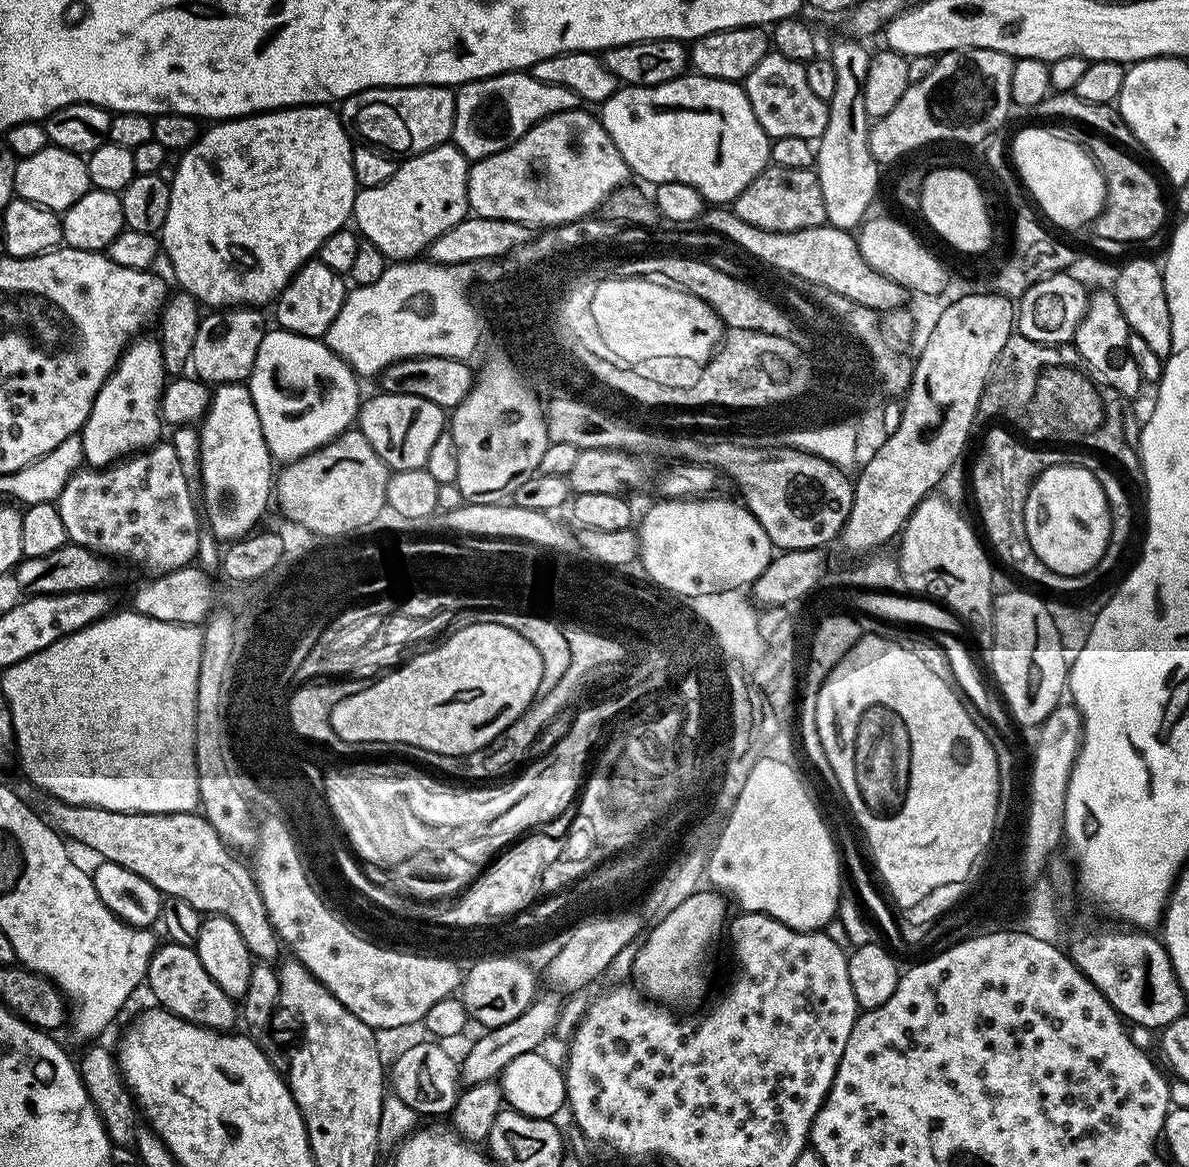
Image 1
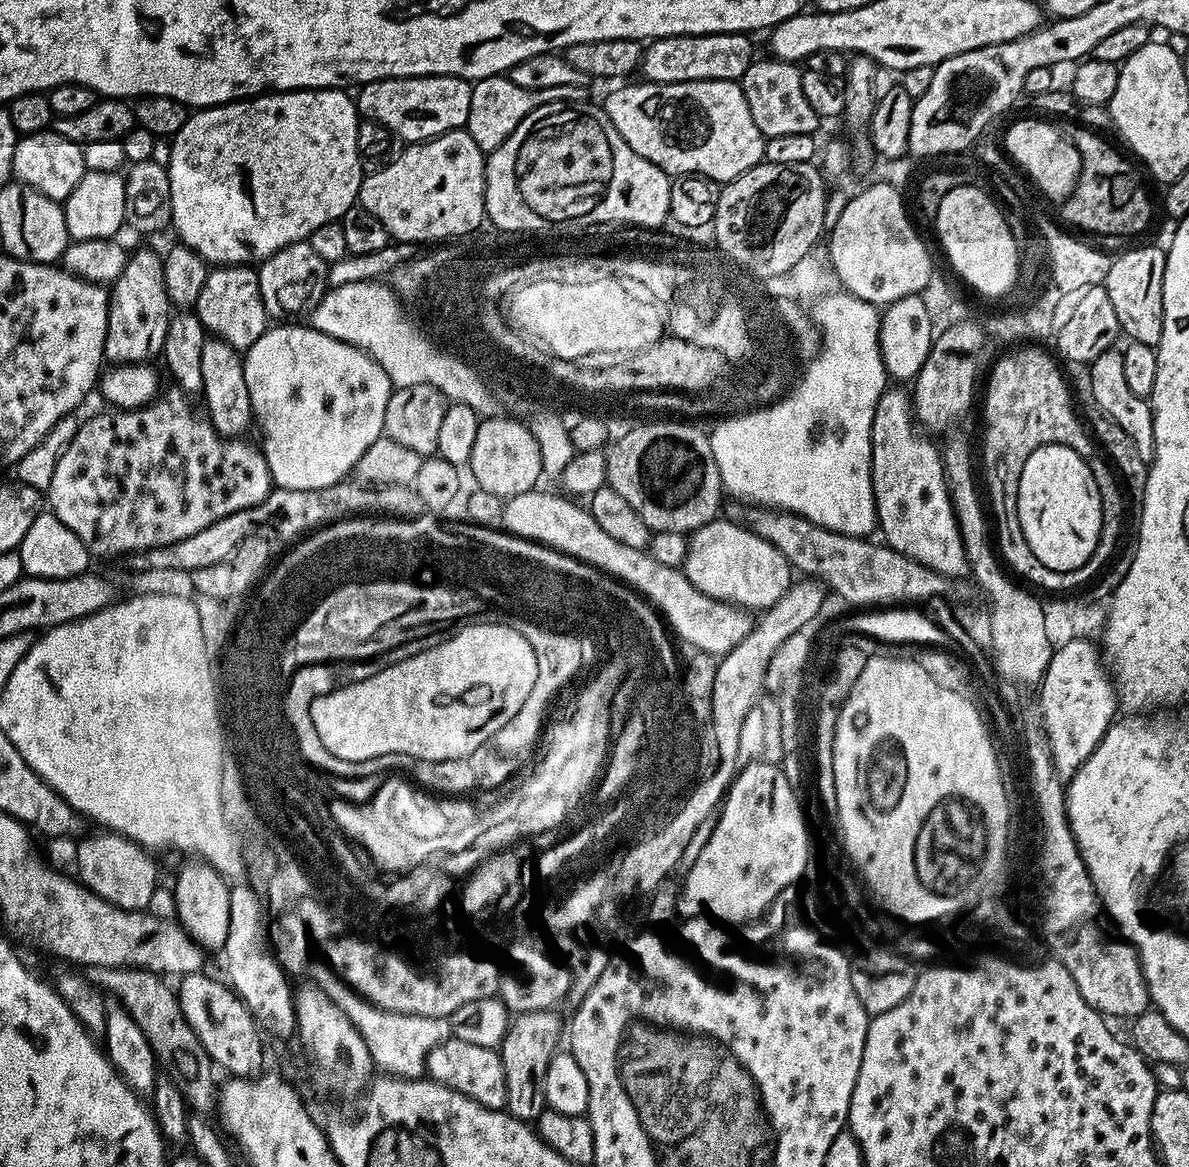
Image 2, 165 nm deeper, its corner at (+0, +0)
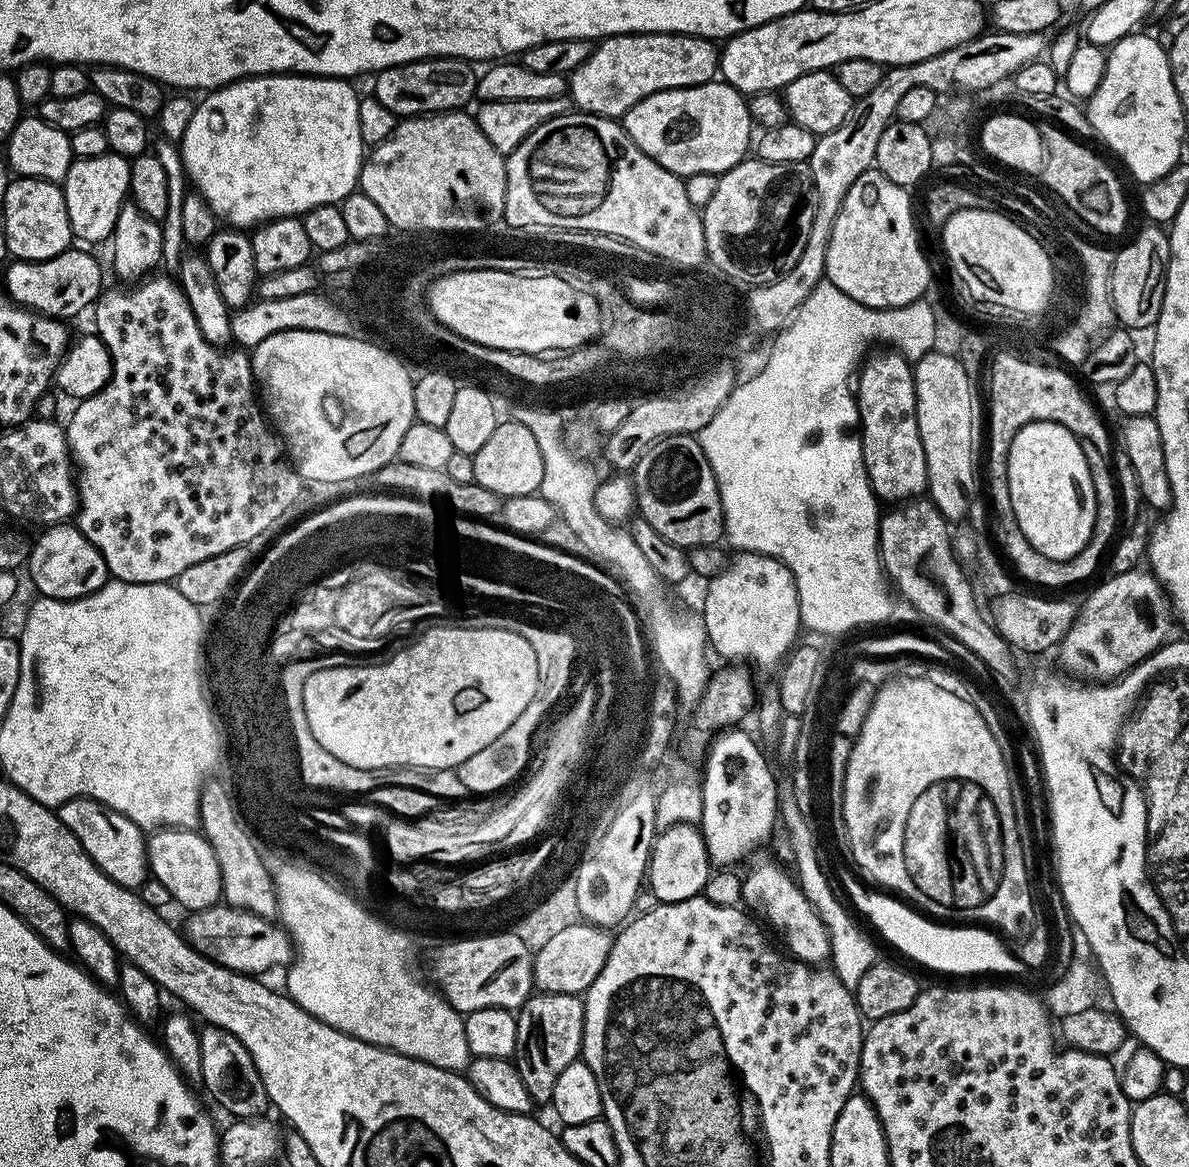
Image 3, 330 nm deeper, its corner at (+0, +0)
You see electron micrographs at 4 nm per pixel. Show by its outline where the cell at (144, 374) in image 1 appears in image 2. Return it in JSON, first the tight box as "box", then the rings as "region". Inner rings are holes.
{"box":[104,248,170,365],"region":[[[148,248],[133,251],[122,274],[111,285],[104,358],[109,365],[152,362],[163,353],[170,319],[170,303],[163,282],[163,259]]]}

